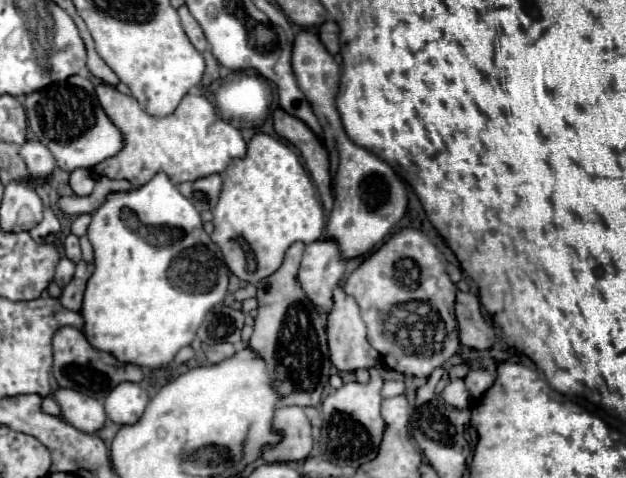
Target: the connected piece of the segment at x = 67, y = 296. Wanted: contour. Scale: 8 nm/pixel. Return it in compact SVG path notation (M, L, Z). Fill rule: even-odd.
M79 261L79 263L77 263L75 277L71 279L71 283L67 283L67 285L61 289L61 295L59 295L61 305L67 307L67 309L71 309L71 311L81 311L87 281L89 281L87 265L85 265L85 261Z

